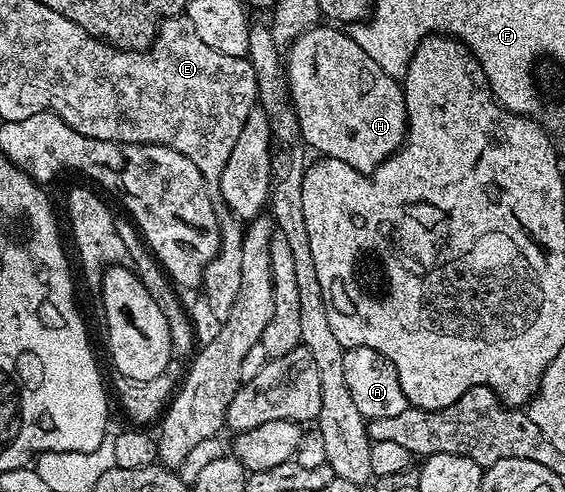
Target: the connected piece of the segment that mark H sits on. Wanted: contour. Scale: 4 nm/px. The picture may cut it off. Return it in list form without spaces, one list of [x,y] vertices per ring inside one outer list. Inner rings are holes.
[[[323,25],[312,26],[300,37],[296,37],[284,55],[284,68],[288,82],[288,97],[292,102],[293,114],[298,117],[298,134],[301,142],[306,142],[312,150],[318,151],[314,153],[317,153],[319,156],[327,159],[335,159],[336,161],[344,161],[344,165],[352,165],[352,169],[356,169],[360,173],[368,175],[370,172],[375,171],[389,155],[393,155],[406,141],[406,92],[403,84],[399,82],[399,80],[393,79],[388,73],[384,73],[383,69],[381,69],[376,62],[372,61],[367,53],[364,53],[364,51],[360,49],[360,45],[358,45],[345,30],[339,29],[334,25],[326,25],[330,27],[322,26]]]

